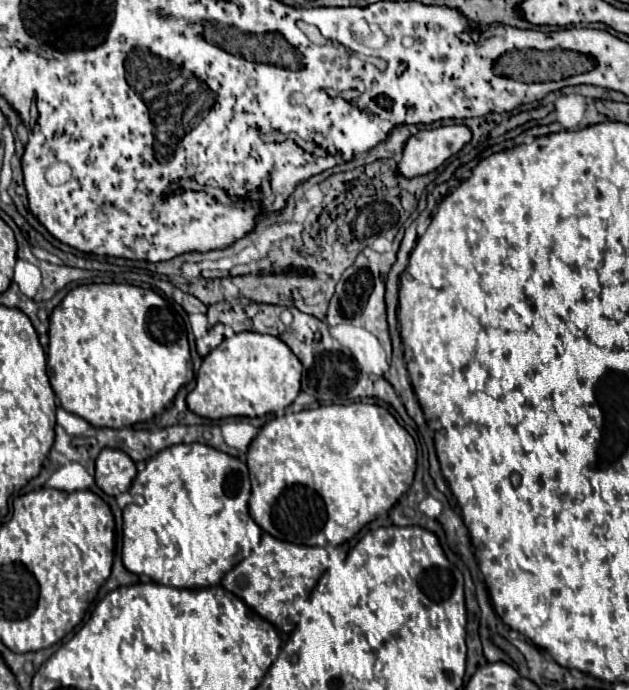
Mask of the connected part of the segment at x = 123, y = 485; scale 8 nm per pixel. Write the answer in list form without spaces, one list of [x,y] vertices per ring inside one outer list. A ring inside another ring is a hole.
[[[104,448],[96,458],[96,484],[108,496],[118,496],[126,492],[134,476],[136,476],[136,464],[122,450]]]

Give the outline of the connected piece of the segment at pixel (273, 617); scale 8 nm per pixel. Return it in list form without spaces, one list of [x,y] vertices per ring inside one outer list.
[[[266,532],[262,534],[259,545],[255,546],[248,558],[244,558],[230,572],[226,572],[220,584],[226,590],[234,592],[240,600],[244,600],[252,610],[256,610],[264,620],[270,620],[282,632],[292,632],[298,624],[298,610],[294,608],[294,602],[298,598],[306,598],[326,570],[336,572],[338,568],[344,568],[346,556],[352,552],[352,549],[349,549],[342,554],[342,551],[339,551],[341,544],[338,544],[338,549],[332,544],[298,546],[278,540]]]

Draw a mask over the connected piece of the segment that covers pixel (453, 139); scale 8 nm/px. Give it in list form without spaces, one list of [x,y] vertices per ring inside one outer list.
[[[460,124],[420,130],[406,142],[404,154],[396,166],[396,174],[404,178],[418,178],[430,174],[440,168],[450,156],[460,152],[464,144],[470,142],[470,138],[470,130]]]

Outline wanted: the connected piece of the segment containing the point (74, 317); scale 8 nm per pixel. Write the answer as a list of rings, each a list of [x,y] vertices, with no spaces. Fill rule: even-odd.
[[[86,284],[86,286],[78,286],[74,290],[70,290],[66,294],[66,298],[60,302],[60,306],[52,312],[48,336],[50,336],[50,344],[48,344],[48,376],[50,376],[50,384],[54,388],[54,394],[56,394],[57,400],[60,400],[60,404],[62,404],[62,408],[66,412],[72,412],[72,414],[84,418],[92,426],[124,428],[124,426],[132,426],[132,424],[138,424],[138,422],[148,422],[156,414],[160,414],[166,408],[166,404],[170,404],[174,400],[176,392],[188,382],[190,350],[188,350],[186,326],[184,326],[182,318],[176,314],[174,306],[168,300],[164,300],[160,294],[150,290],[150,288],[140,288],[140,286],[132,286],[132,284]]]

